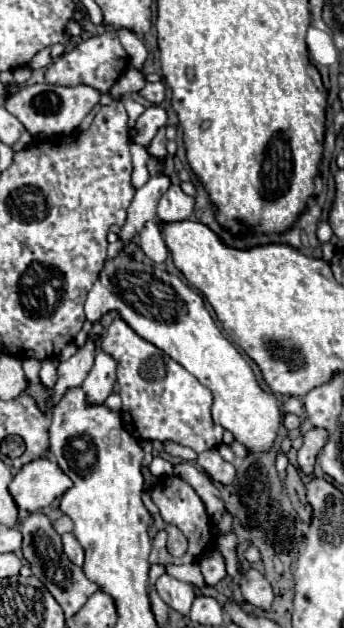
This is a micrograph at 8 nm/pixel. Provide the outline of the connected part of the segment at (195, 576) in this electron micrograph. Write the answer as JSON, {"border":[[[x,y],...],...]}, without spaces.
{"border":[[[197,562],[183,564],[183,566],[167,566],[167,574],[171,574],[173,578],[177,578],[181,582],[189,582],[189,584],[197,586],[199,590],[207,588],[207,584],[203,582],[203,574],[201,574]]]}

